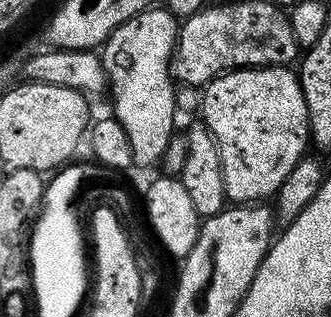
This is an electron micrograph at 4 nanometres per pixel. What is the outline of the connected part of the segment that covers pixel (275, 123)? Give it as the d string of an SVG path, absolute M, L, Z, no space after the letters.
M287 66L237 68L210 80L202 92L201 120L219 147L228 201L250 204L274 197L309 148L307 107L298 75Z

